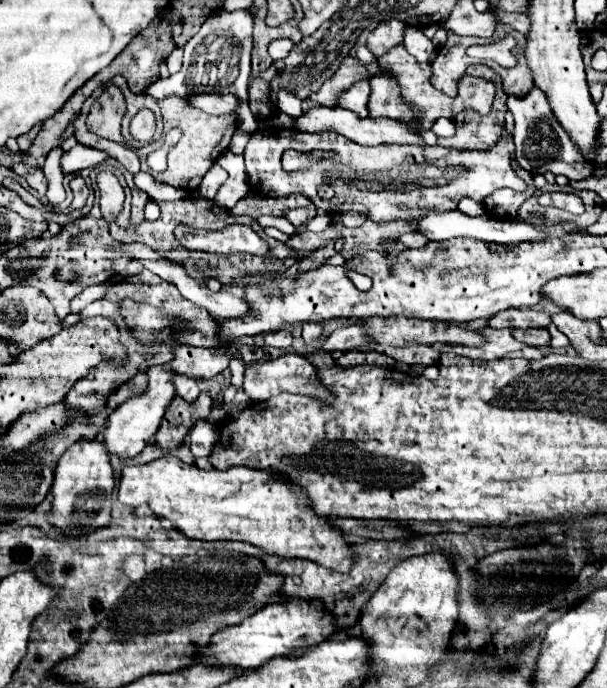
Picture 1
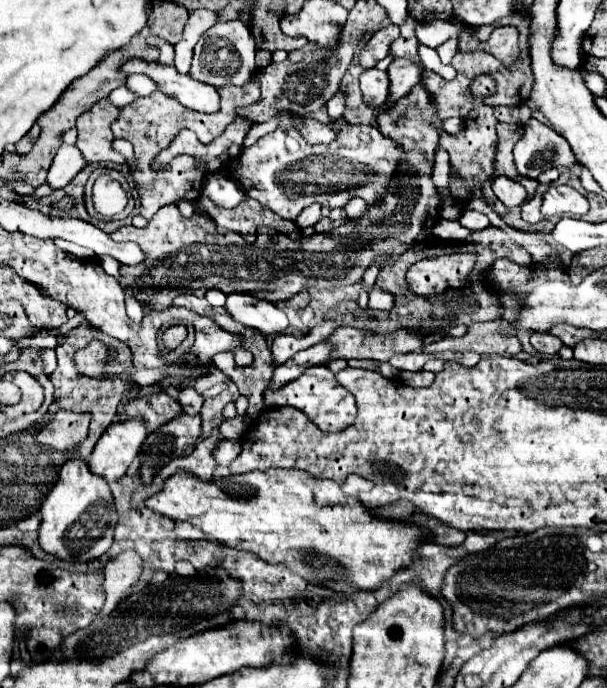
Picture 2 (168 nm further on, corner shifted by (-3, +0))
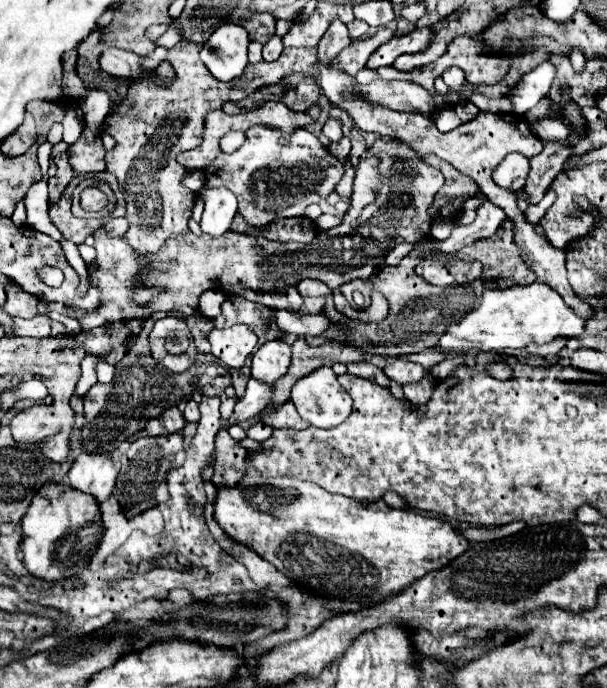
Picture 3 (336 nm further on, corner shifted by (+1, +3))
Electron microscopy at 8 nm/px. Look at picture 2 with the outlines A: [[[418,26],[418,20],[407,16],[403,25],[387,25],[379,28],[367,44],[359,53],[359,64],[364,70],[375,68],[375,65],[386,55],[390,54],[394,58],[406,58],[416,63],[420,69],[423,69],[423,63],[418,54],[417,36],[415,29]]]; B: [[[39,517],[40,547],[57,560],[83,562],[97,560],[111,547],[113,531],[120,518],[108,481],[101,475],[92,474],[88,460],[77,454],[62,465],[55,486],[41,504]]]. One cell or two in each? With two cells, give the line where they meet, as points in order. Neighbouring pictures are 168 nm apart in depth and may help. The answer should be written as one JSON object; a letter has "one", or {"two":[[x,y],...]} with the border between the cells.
{"A":{"two":[[400,27],[398,36],[389,46],[390,53]]},"B":"one"}

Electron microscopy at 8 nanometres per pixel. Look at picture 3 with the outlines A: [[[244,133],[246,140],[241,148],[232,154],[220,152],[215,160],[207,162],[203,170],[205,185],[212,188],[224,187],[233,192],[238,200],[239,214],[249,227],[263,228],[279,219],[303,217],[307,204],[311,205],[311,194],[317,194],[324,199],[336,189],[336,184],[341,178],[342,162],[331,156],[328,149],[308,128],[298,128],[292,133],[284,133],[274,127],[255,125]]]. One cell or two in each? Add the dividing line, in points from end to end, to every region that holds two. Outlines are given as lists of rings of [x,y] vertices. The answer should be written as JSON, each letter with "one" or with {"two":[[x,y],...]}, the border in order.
{"A":"one"}

